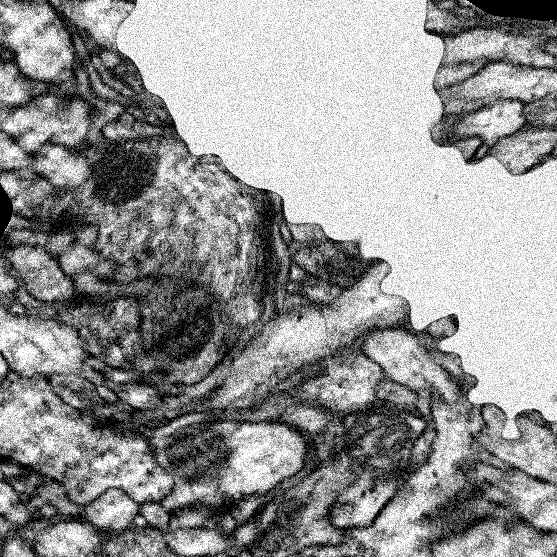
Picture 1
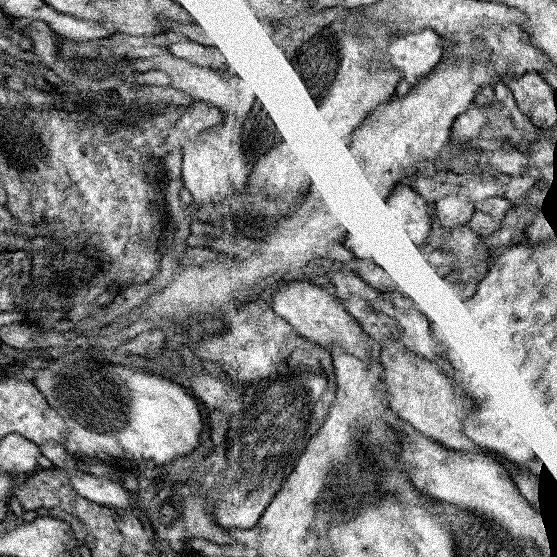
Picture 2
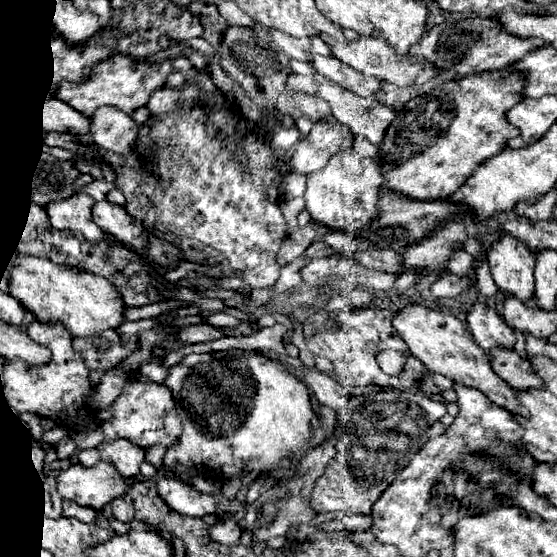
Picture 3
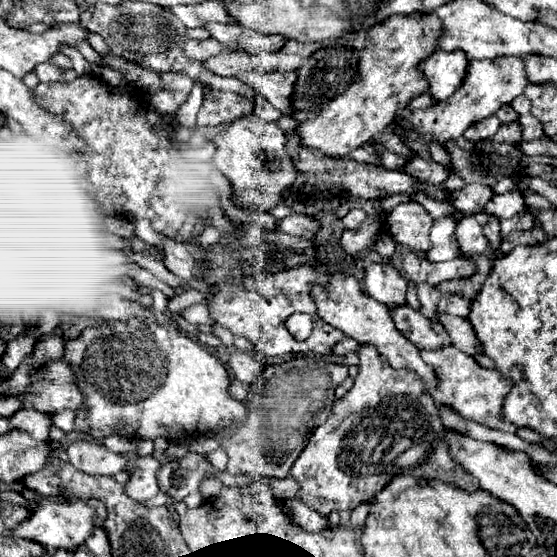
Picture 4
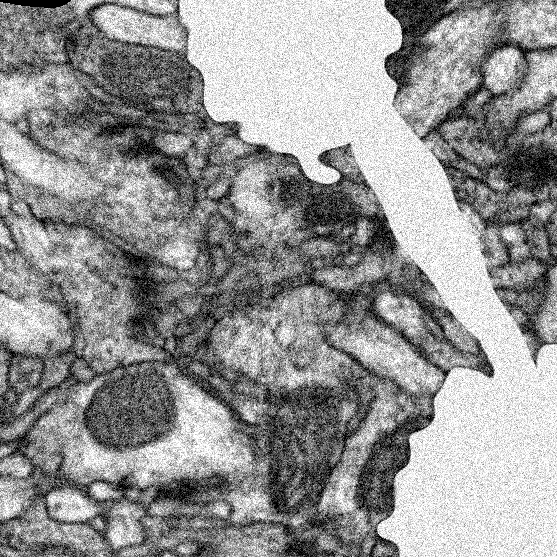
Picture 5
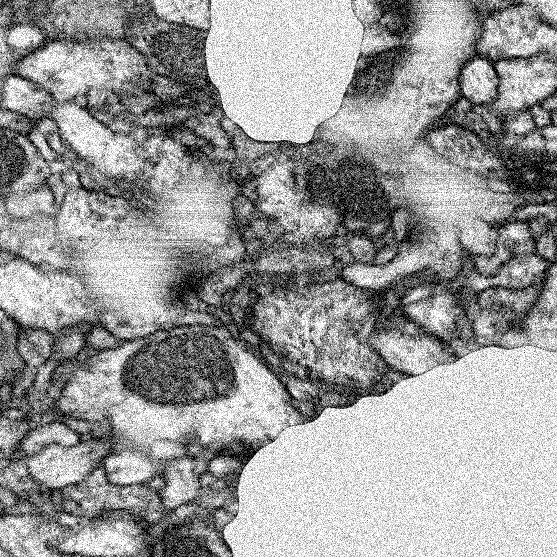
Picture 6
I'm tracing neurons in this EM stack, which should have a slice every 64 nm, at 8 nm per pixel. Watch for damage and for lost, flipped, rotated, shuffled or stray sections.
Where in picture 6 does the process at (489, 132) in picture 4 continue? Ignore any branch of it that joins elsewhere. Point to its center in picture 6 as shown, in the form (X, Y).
(517, 124)

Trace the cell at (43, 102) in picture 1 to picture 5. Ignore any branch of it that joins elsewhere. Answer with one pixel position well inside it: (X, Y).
(8, 95)

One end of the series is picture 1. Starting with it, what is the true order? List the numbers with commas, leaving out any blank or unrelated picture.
1, 2, 3, 4, 5, 6

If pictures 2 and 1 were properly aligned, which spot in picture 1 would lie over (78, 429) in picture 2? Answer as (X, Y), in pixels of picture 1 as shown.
(178, 484)

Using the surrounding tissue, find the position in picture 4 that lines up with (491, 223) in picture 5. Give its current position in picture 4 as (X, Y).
(443, 220)

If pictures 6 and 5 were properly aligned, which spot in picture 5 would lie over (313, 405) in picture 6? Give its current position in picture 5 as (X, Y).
(273, 427)

